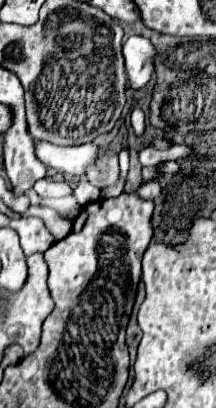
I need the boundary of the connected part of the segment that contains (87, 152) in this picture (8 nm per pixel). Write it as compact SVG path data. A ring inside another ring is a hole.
M39 141L35 145L35 155L45 167L53 167L57 171L69 173L69 175L85 175L85 167L101 155L103 147L95 143L79 145L79 147L59 147L47 141Z

